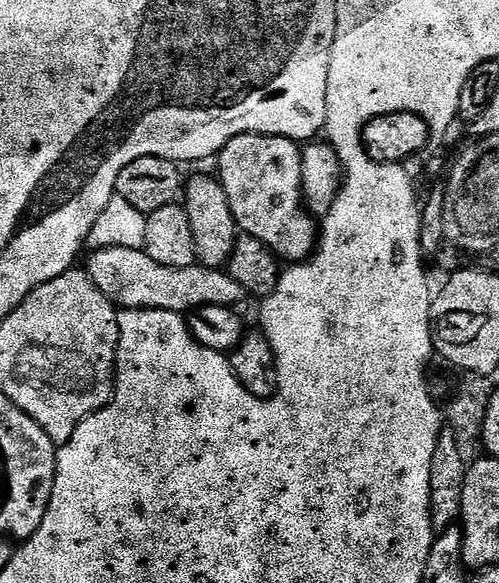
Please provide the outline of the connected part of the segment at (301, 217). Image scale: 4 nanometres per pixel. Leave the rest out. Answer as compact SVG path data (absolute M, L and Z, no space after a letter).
M241 134L230 140L217 155L216 177L222 183L232 208L239 231L256 236L267 248L286 264L307 261L313 255L320 237L320 226L315 215L304 205L302 197L302 152L293 138L280 138L277 134Z

